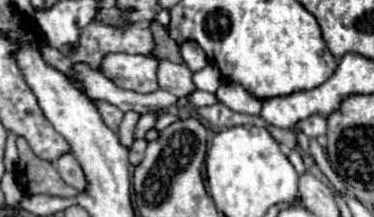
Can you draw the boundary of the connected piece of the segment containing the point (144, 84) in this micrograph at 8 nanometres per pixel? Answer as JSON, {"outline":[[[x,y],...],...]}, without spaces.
{"outline":[[[109,54],[101,64],[101,72],[119,88],[133,92],[155,92],[157,86],[157,58],[133,54]]]}

